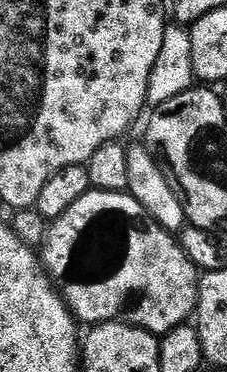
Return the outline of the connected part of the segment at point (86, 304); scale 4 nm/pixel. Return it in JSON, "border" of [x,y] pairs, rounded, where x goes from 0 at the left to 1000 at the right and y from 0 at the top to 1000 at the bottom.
{"border":[[[555,513],[374,519],[322,543],[304,591],[348,602],[357,642],[441,653],[419,667],[419,688],[383,699],[383,731],[313,731],[313,699],[278,688],[278,656],[304,653],[313,634],[278,624],[273,589],[220,594],[181,659],[181,710],[229,755],[278,761],[278,812],[335,863],[366,868],[370,860],[383,876],[467,871],[537,852],[524,847],[542,825],[590,796],[634,796],[648,804],[648,890],[731,898],[802,874],[837,839],[846,847],[863,836],[877,723],[806,677],[793,648],[643,578]]]}

